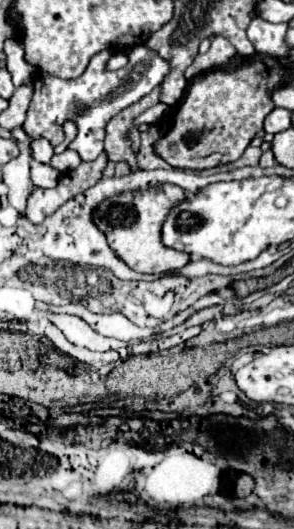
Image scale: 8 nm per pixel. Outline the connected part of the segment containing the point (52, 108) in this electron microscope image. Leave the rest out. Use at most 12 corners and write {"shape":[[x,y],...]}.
{"shape":[[147,46],[127,66],[95,54],[75,80],[39,72],[23,122],[31,138],[65,140],[81,160],[103,152],[107,122],[171,72]]}

